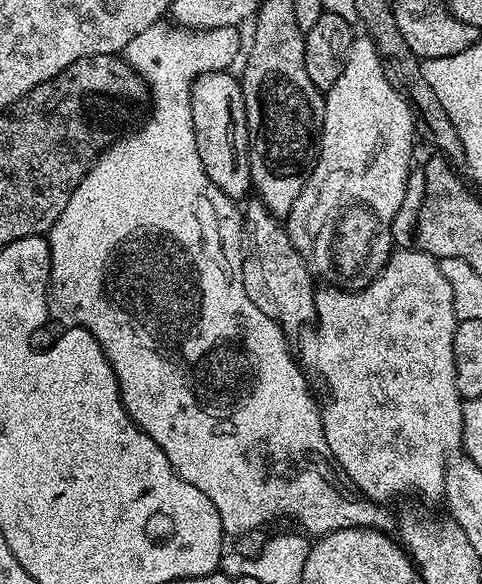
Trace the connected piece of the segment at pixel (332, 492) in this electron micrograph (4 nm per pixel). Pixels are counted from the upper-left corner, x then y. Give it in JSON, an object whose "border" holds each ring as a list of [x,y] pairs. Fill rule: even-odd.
{"border":[[[160,22],[149,26],[149,30],[141,30],[141,34],[137,34],[137,38],[133,38],[133,42],[127,44],[125,61],[147,86],[151,117],[144,122],[143,128],[137,129],[132,136],[127,136],[116,144],[114,141],[110,147],[99,153],[99,159],[83,175],[69,202],[65,202],[61,218],[57,218],[51,231],[46,233],[47,245],[51,251],[49,296],[75,319],[72,321],[78,327],[89,330],[93,338],[97,338],[101,350],[111,364],[111,369],[115,372],[119,383],[119,397],[123,399],[129,418],[142,432],[149,434],[149,438],[153,438],[157,446],[161,446],[165,458],[169,458],[176,474],[185,478],[189,486],[197,486],[197,490],[201,490],[201,494],[205,494],[205,498],[209,498],[209,502],[217,506],[217,514],[221,514],[221,526],[228,537],[262,529],[262,524],[267,524],[278,516],[288,516],[289,519],[296,520],[304,533],[315,538],[328,536],[331,532],[346,528],[369,528],[376,523],[375,512],[367,508],[371,507],[368,501],[360,498],[356,489],[349,486],[342,471],[337,470],[331,459],[331,451],[325,442],[325,430],[321,426],[320,405],[317,400],[315,404],[314,398],[311,397],[311,388],[303,377],[304,369],[300,361],[296,357],[295,361],[287,349],[287,336],[283,333],[286,331],[278,319],[261,314],[261,310],[257,310],[257,306],[249,302],[249,294],[245,294],[244,217],[240,209],[239,212],[235,209],[238,208],[236,201],[213,186],[209,174],[205,174],[205,166],[201,166],[201,154],[197,154],[197,138],[193,134],[191,87],[197,77],[206,72],[222,72],[232,67],[230,64],[239,52],[239,31],[238,27],[234,27],[210,28],[200,32]]]}

